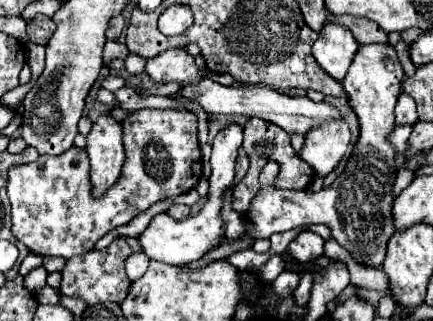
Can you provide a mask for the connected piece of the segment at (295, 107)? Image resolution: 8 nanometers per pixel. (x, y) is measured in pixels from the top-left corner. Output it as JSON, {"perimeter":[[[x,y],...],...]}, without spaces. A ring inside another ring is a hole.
{"perimeter":[[[210,78],[200,80],[196,86],[184,86],[178,90],[178,94],[186,100],[198,102],[208,114],[242,114],[242,116],[256,116],[268,122],[278,124],[280,128],[284,128],[288,134],[298,132],[298,134],[306,134],[312,126],[322,124],[324,120],[330,122],[334,118],[340,118],[340,112],[326,104],[326,102],[312,102],[310,98],[292,98],[292,96],[284,96],[278,94],[276,90],[268,88],[268,86],[222,86],[218,82],[212,82]]]}

